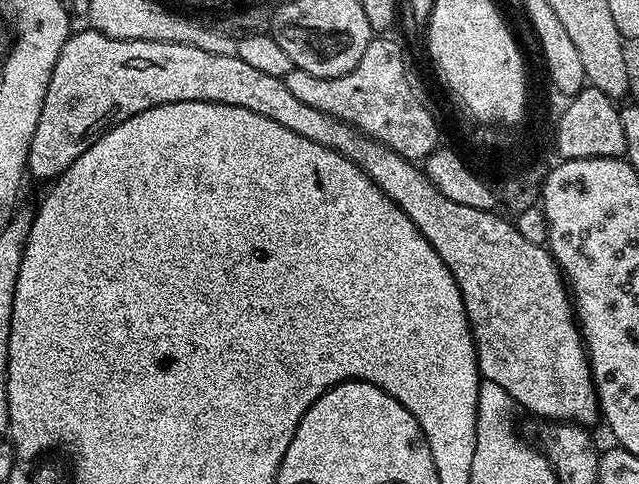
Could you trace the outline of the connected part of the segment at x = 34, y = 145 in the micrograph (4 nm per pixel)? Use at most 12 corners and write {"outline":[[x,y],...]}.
{"outline":[[61,47],[27,167],[54,182],[149,107],[245,107],[360,165],[461,291],[480,378],[600,420],[558,263],[498,212],[237,56]]}

